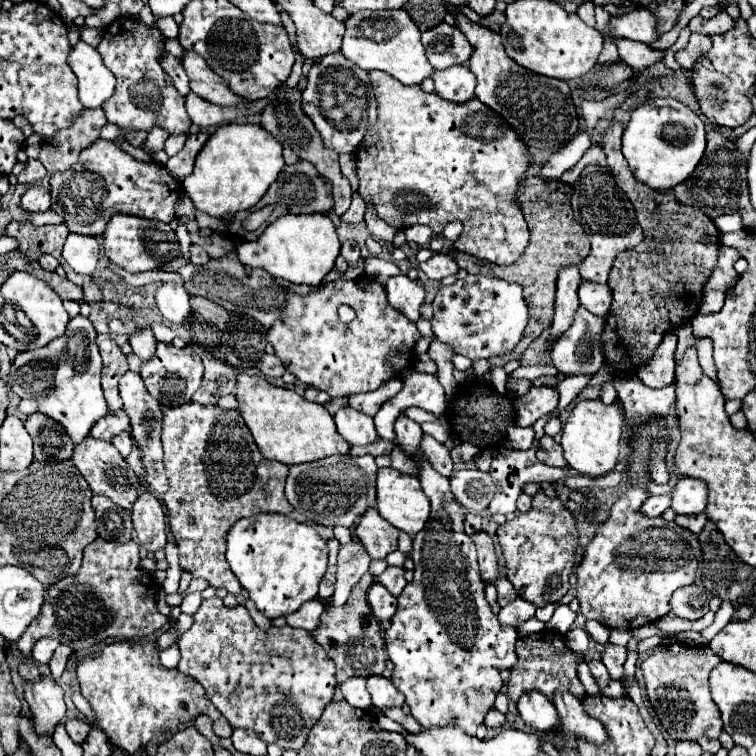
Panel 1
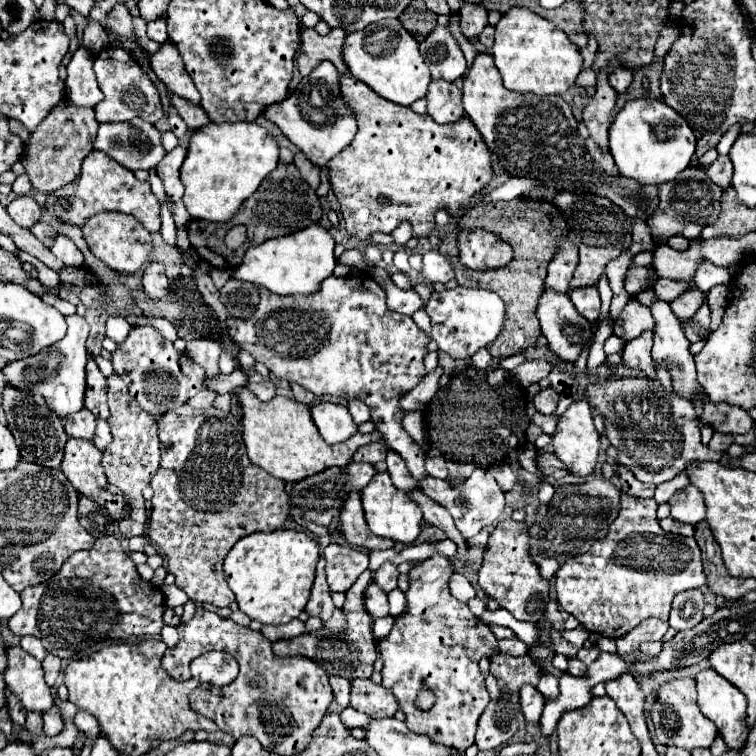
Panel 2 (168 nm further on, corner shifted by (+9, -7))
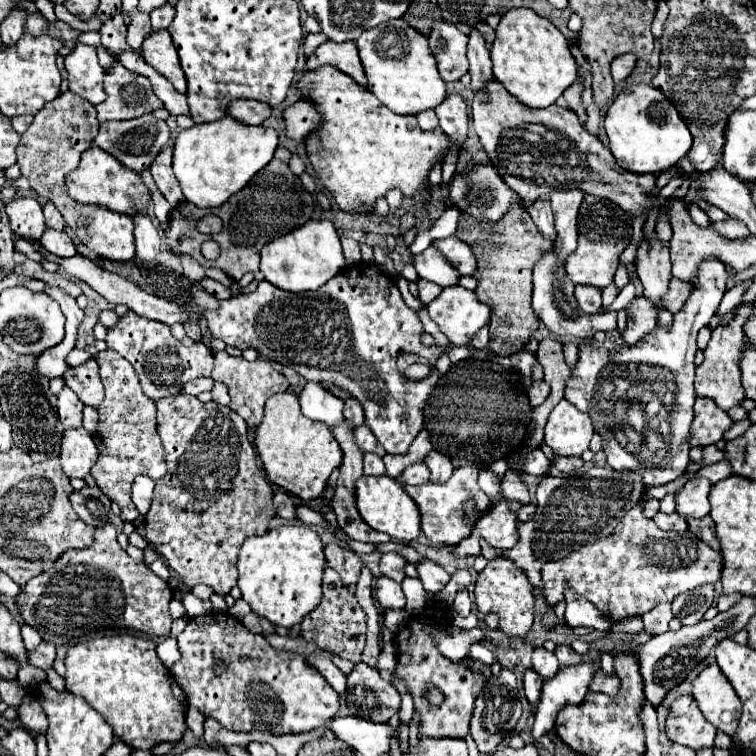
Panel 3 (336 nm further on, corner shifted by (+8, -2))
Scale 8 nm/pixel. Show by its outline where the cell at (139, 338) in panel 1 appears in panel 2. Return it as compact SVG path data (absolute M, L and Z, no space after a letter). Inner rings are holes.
M112 316L112 318L106 320L106 336L112 338L114 342L124 340L124 336L128 336L130 328L132 326L124 318L120 318L120 316Z

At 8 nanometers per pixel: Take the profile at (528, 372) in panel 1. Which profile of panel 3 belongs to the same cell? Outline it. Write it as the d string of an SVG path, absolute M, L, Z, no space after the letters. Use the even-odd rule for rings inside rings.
M567 342L563 345L563 353L565 363L570 367L574 367L578 361L578 348L573 342Z

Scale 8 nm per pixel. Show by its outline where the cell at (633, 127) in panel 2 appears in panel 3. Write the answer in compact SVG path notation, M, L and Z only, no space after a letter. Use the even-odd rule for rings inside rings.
M627 85L605 115L609 149L625 171L661 173L677 165L691 149L691 133L673 103L651 85Z

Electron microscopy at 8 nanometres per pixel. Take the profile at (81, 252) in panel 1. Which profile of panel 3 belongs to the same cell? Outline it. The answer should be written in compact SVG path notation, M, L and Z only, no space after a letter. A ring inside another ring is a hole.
M47 229L43 233L43 237L41 237L41 245L47 251L51 251L51 253L55 253L59 257L73 257L77 253L77 247L75 247L73 239L65 231L51 231L51 229Z

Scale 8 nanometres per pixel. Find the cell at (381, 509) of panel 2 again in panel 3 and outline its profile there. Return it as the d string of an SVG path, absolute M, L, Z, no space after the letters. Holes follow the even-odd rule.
M363 475L357 483L357 509L367 525L371 525L375 531L387 533L391 539L397 539L401 543L415 541L421 535L421 513L417 511L417 505L409 495L403 491L403 487L389 475L379 477L367 477Z

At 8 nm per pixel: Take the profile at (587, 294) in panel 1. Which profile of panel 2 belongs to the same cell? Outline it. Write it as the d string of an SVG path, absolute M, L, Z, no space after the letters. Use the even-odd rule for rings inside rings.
M576 288L570 290L570 300L576 310L590 322L596 322L600 316L600 294L596 288Z

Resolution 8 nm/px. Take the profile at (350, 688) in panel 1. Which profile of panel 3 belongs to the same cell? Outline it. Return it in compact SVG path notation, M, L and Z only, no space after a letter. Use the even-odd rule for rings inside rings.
M309 655L307 661L329 681L329 685L339 693L343 695L345 693L345 681L347 681L347 675L337 667L333 665L329 659L321 659L321 657L315 657L315 655Z

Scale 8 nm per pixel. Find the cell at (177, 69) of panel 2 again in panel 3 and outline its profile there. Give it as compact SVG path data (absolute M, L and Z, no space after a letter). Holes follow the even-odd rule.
M167 29L153 31L143 41L141 51L143 51L143 59L151 67L155 67L161 75L165 75L179 93L187 91L187 79L185 79L185 73L181 71L179 55L177 55L177 49L173 47L173 41Z

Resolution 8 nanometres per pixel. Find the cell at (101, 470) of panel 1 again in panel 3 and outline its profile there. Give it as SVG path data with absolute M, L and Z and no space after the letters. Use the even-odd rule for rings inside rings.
M67 429L61 441L61 465L67 477L85 479L91 475L91 467L97 461L97 445L89 431Z

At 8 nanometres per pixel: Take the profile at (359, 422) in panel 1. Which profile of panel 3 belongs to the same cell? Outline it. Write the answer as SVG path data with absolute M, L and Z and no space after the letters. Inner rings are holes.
M309 381L303 391L299 393L299 403L303 415L313 421L321 421L327 427L335 427L345 423L343 415L343 401L321 387L321 383Z

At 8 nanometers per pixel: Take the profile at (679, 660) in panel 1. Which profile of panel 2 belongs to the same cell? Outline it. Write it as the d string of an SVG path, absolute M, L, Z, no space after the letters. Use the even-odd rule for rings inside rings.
M692 678L672 680L664 684L658 692L658 700L652 708L652 722L654 722L654 734L660 744L664 746L678 746L684 750L694 748L710 748L714 738L718 736L718 728L698 710L696 704L696 682Z

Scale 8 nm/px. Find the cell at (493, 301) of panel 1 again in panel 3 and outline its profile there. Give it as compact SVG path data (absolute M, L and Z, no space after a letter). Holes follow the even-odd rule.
M453 285L445 287L441 295L427 305L427 313L439 325L449 343L461 347L469 345L481 327L489 325L493 311L487 303L477 299L475 291Z

